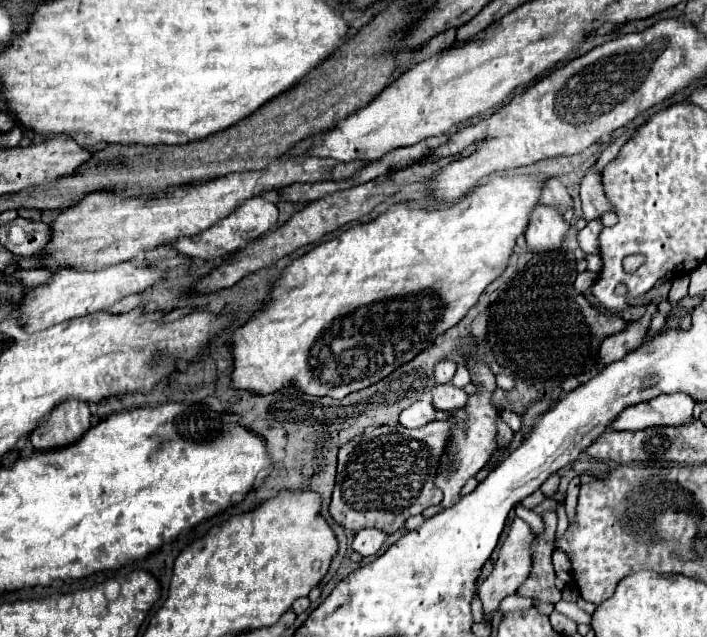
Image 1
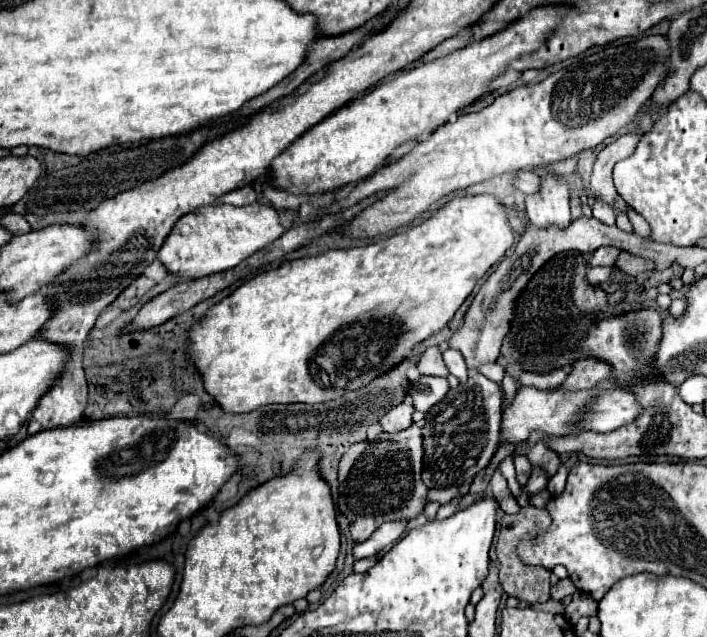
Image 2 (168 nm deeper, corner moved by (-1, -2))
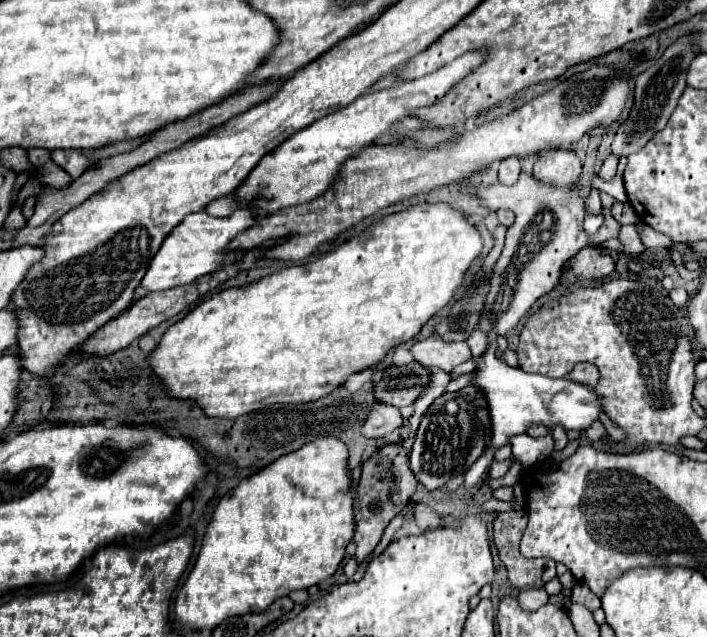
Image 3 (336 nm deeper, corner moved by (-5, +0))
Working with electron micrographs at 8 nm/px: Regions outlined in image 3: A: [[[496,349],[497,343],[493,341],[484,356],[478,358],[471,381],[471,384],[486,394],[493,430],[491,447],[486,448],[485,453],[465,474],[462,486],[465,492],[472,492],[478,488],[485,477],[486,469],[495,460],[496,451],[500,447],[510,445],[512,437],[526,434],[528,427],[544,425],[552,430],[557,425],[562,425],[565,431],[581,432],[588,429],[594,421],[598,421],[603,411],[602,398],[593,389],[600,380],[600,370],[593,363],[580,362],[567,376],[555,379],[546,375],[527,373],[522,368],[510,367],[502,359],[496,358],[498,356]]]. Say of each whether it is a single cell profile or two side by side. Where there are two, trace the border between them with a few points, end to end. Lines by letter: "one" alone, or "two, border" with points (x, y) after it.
A: two, border (566, 376), (577, 382), (587, 383), (592, 388)

